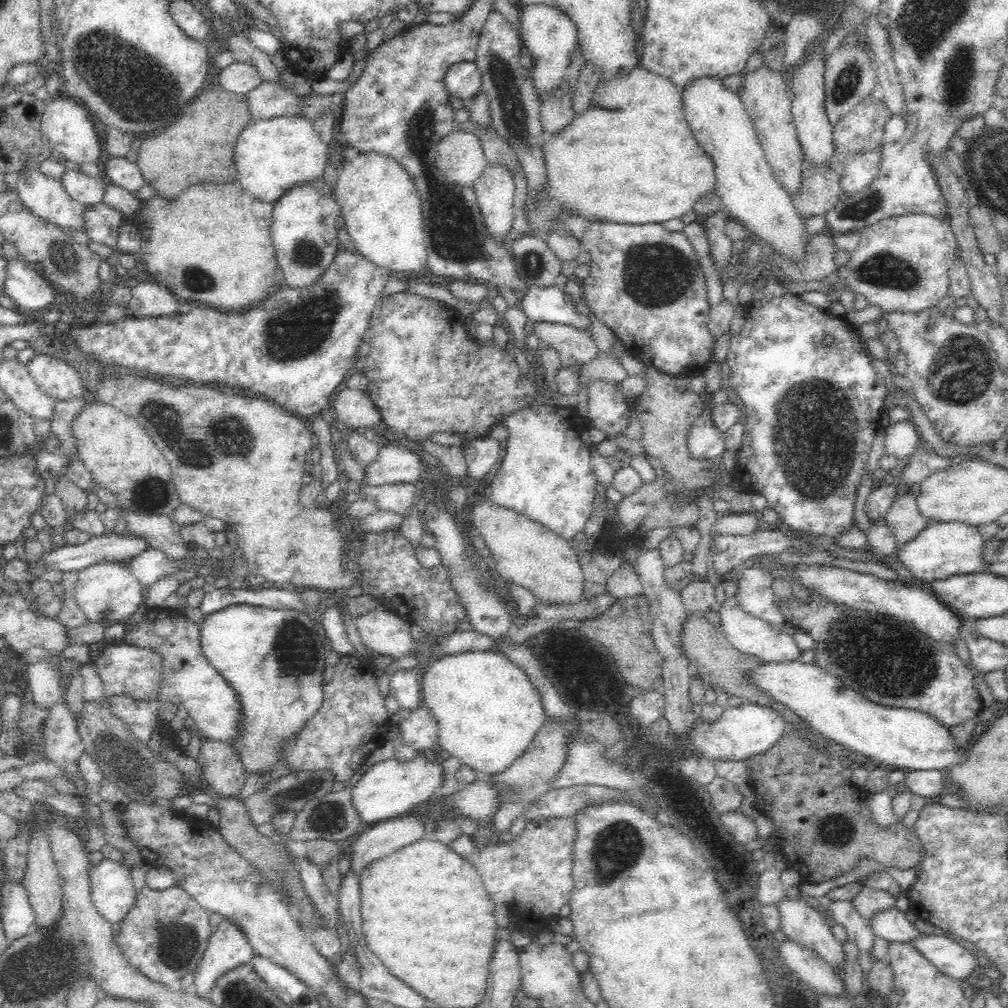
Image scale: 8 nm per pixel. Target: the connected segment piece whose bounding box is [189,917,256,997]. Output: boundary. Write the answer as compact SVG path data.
M224 917L211 932L204 956L189 979L192 991L200 997L207 996L218 976L236 965L252 962L255 955L238 921Z

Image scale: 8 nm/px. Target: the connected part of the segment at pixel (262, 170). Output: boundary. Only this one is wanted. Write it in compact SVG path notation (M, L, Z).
M278 116L248 124L238 136L234 160L246 192L261 201L276 203L291 189L323 178L328 149L329 145L316 134L308 117Z

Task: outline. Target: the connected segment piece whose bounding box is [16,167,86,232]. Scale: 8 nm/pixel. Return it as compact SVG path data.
M32 167L19 173L16 185L32 213L60 229L85 230L86 206L72 199L61 180L50 178Z

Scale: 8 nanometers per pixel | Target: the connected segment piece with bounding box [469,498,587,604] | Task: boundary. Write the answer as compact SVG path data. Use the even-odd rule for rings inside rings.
M488 499L472 500L472 516L469 518L474 534L479 534L490 554L497 562L496 570L506 581L525 587L540 603L576 604L584 598L584 572L570 540L550 527L517 513L515 510L496 506Z

